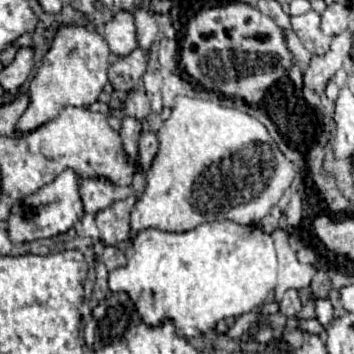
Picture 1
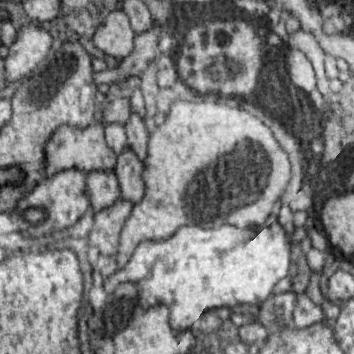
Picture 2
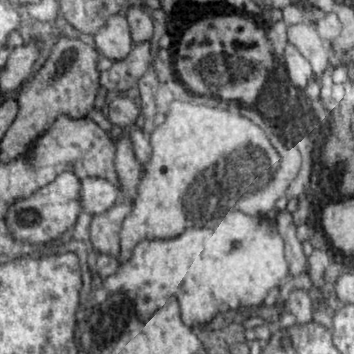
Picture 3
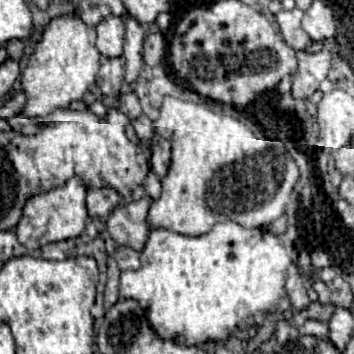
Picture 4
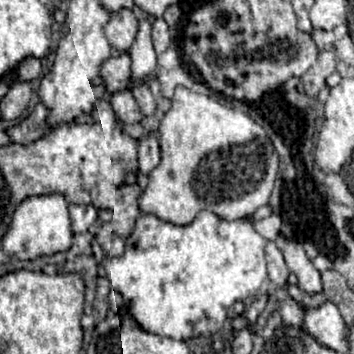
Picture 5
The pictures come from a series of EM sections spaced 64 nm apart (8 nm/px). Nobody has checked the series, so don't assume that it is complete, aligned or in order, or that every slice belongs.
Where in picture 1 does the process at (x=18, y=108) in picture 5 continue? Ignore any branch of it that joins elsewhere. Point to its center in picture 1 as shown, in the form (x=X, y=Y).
(x=13, y=77)

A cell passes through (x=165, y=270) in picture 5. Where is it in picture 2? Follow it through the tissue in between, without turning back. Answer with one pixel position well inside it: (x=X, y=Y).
(x=204, y=275)

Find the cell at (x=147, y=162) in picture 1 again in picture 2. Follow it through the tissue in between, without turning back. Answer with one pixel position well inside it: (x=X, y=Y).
(x=138, y=137)

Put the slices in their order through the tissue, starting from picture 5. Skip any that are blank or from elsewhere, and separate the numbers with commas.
5, 4, 1, 3, 2

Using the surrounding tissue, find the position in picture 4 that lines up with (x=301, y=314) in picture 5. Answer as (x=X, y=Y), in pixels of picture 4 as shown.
(x=316, y=327)

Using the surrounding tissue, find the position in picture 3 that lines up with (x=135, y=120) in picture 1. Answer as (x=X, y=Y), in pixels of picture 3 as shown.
(x=129, y=127)

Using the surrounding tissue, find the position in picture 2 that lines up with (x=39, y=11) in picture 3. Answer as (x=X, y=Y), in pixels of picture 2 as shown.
(x=40, y=12)

